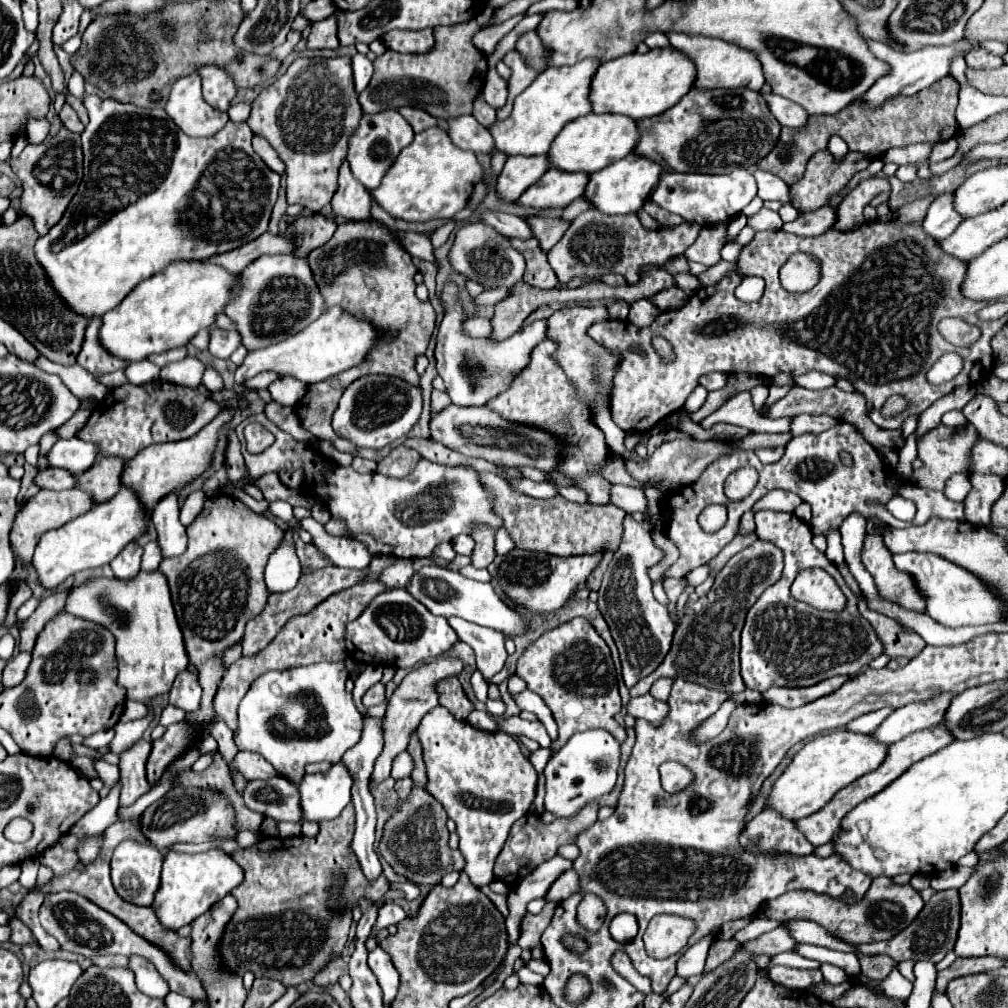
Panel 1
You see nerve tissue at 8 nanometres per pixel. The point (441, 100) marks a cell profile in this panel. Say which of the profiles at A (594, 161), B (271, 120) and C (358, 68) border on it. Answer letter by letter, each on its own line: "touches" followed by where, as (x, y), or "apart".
A: apart
B: touches (359, 103)
C: touches (370, 79)

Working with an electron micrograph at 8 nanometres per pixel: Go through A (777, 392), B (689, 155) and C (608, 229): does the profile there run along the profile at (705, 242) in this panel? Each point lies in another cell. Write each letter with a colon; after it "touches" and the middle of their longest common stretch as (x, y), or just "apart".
A: apart
B: apart
C: touches (694, 241)

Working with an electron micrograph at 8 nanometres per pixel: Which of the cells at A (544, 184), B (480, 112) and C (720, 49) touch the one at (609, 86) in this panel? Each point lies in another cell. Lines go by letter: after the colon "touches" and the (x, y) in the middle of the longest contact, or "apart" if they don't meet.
A: apart
B: apart
C: touches (689, 61)

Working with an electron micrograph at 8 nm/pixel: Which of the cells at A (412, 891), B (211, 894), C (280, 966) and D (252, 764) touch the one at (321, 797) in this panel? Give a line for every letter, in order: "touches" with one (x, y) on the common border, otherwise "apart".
A: apart
B: apart
C: touches (337, 816)
D: apart

